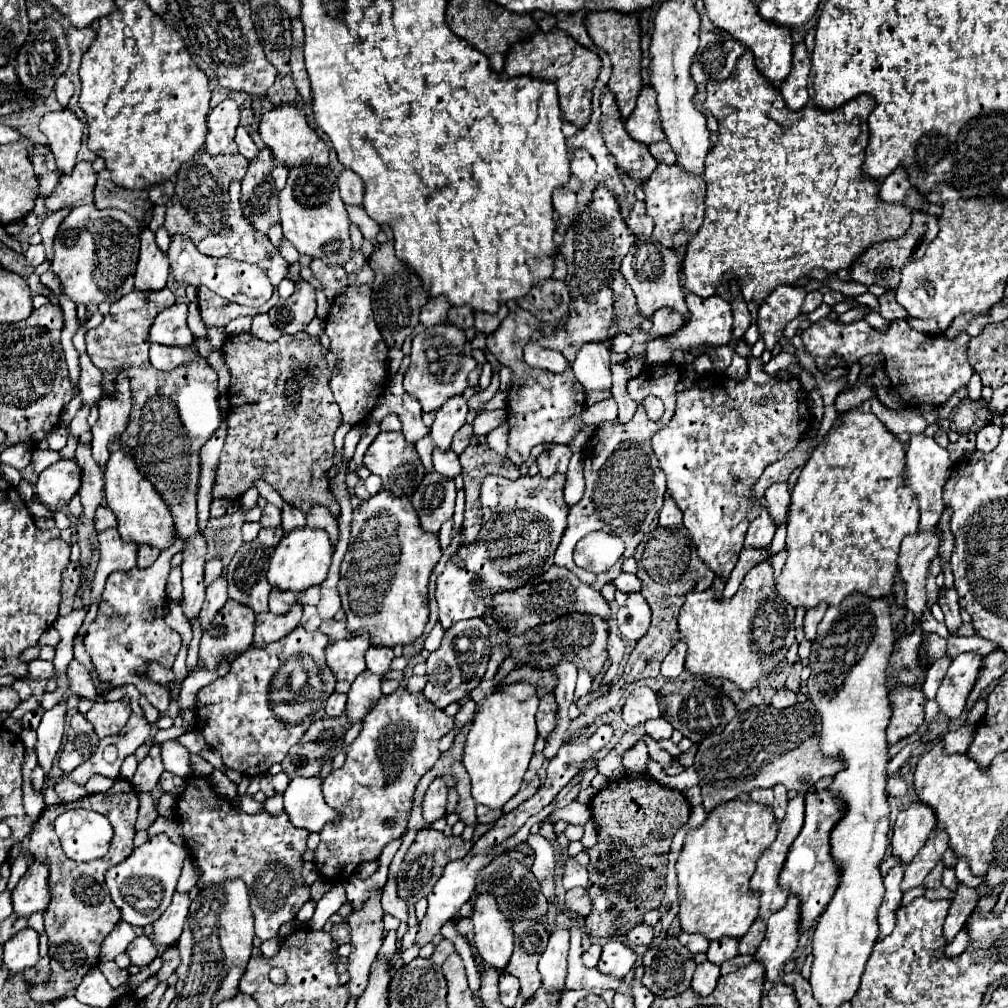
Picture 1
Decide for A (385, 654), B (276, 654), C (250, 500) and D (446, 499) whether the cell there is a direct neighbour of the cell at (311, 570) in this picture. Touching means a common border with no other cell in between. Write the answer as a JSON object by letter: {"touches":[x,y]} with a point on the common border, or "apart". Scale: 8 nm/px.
{"A":"apart","B":"apart","C":"apart","D":"apart"}

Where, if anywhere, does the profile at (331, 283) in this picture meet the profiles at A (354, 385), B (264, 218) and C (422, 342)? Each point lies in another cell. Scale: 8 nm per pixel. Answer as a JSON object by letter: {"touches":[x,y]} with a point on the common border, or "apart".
{"A":{"touches":[340,293]},"B":"apart","C":"apart"}

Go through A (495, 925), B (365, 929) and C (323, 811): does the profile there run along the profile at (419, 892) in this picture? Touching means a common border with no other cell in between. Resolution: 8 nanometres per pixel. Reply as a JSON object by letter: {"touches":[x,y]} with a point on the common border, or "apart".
{"A":"apart","B":"apart","C":"apart"}

